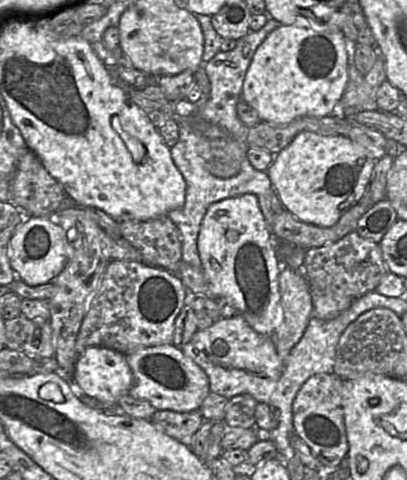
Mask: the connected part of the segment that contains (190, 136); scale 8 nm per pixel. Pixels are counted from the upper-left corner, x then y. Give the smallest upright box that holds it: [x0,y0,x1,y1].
[167,16,282,268]

